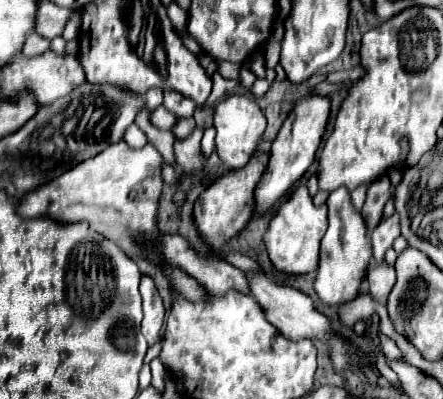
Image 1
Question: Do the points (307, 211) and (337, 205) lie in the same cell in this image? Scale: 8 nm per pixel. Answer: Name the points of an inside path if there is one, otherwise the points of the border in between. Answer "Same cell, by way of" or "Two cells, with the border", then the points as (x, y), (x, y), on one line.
Two cells, with the border (316, 272), (319, 263), (320, 243), (328, 228), (328, 210), (326, 205)

